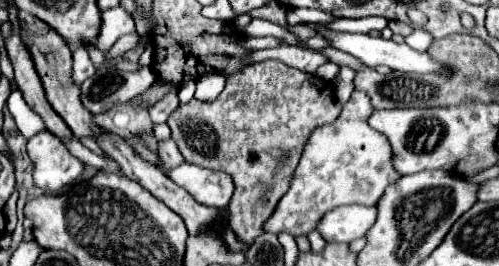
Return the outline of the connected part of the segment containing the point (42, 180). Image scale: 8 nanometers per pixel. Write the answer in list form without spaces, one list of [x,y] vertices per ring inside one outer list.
[[[48,130],[38,132],[36,136],[32,136],[28,140],[28,156],[34,162],[34,182],[44,192],[58,194],[64,186],[68,186],[76,180],[82,180],[82,162],[78,158],[74,158],[72,154],[68,154],[68,148],[64,146],[64,142]]]

